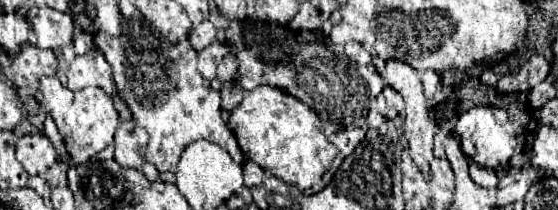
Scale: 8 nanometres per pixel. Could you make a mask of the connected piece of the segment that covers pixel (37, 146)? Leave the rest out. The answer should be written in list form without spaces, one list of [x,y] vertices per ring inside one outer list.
[[[35,133],[17,141],[17,161],[27,175],[43,175],[57,163],[57,153],[53,153],[53,143],[47,139],[47,135]]]

